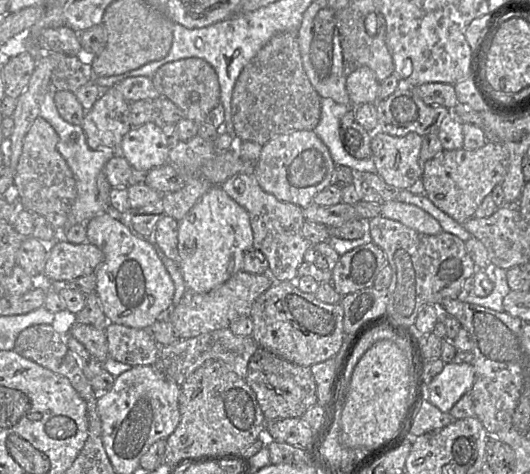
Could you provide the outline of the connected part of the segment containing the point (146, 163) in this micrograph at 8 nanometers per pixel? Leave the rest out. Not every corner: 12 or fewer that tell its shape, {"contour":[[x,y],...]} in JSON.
{"contour":[[154,122],[132,127],[120,155],[150,171],[168,163],[171,145]]}

